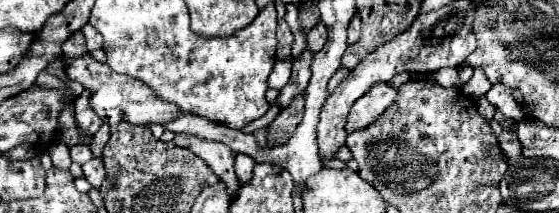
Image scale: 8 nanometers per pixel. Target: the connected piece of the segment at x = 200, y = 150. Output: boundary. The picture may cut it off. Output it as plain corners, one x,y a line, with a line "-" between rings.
176,133
174,145
186,147
192,153
196,153
198,157
202,157
210,165
210,169
214,169
214,173
220,177
220,181
226,183
226,187
230,189
230,195
236,195
236,191
240,189
240,183
234,173
234,155
228,145
224,145
220,141
200,139
196,135
186,135
186,133

